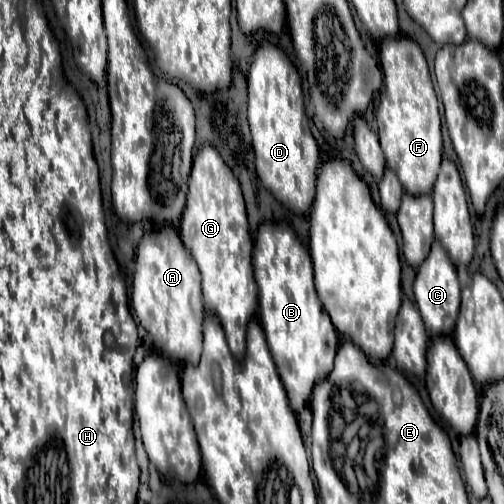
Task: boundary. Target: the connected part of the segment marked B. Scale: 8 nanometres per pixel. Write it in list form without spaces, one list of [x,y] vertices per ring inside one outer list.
[[[261,223],[253,245],[253,271],[259,287],[259,321],[263,325],[271,357],[295,411],[307,405],[311,389],[333,369],[339,333],[315,293],[311,255],[299,243],[291,225]]]

